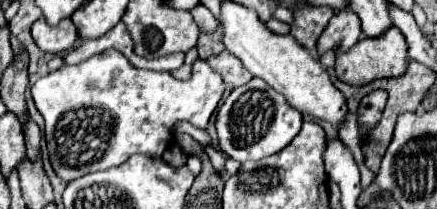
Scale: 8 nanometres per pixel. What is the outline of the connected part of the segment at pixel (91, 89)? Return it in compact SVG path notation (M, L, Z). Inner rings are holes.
M106 49L78 65L62 65L58 71L40 77L32 85L32 97L36 109L40 111L46 123L44 137L50 153L50 163L56 175L66 183L84 177L88 173L118 167L134 153L150 155L152 159L162 157L162 153L172 143L172 127L178 121L188 121L204 129L208 125L212 111L222 99L222 93L224 93L222 77L216 71L212 71L202 59L196 61L196 75L192 75L188 81L178 81L170 73L132 67L132 63L126 61L126 57L114 49Z

